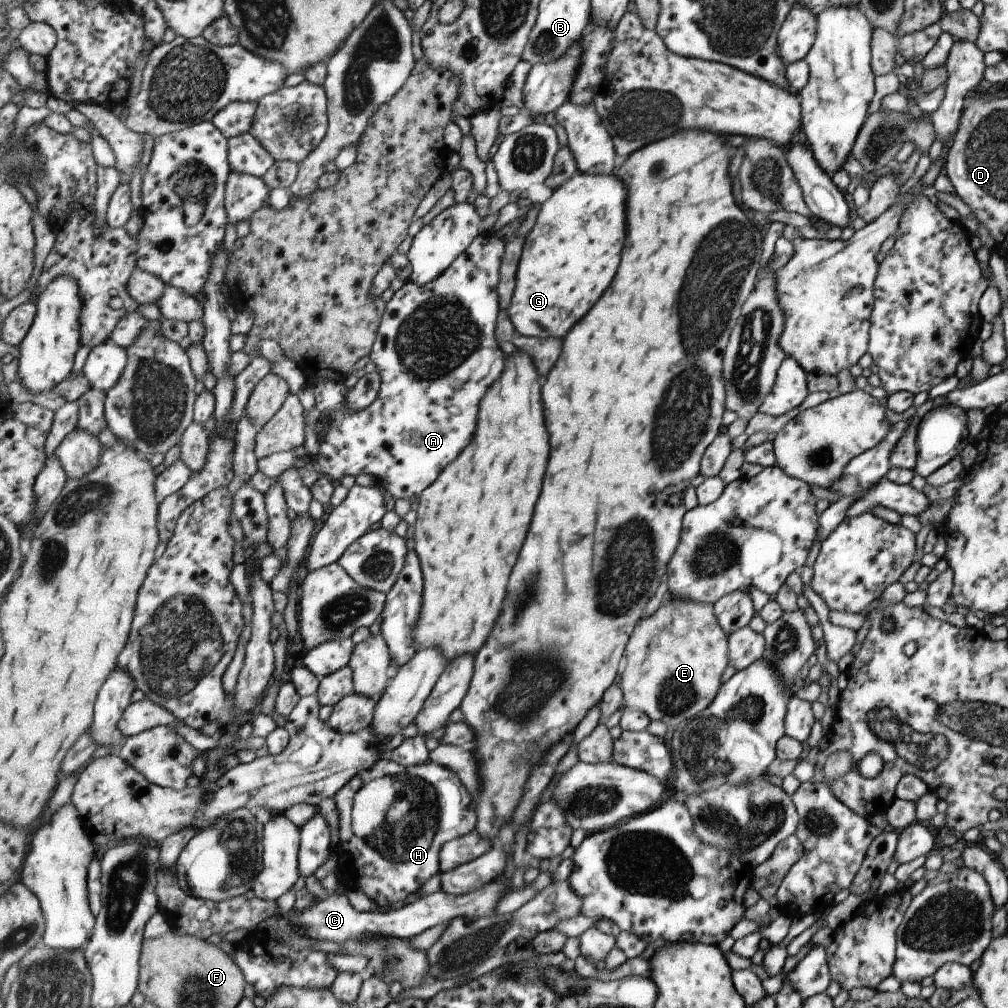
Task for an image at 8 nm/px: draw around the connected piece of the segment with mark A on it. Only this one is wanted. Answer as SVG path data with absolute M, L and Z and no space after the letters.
M483 231L479 237L469 246L469 250L465 250L465 254L461 254L461 258L457 258L457 262L453 264L439 277L437 282L429 282L429 286L419 286L416 282L405 284L389 302L389 310L385 312L385 322L379 326L375 342L373 342L373 350L369 354L369 360L376 365L376 370L381 373L382 385L379 396L375 402L361 410L353 410L349 408L344 400L345 394L348 392L345 385L335 381L325 381L314 386L313 393L317 406L315 409L319 412L319 422L325 424L324 431L317 433L320 440L318 454L314 457L315 466L323 473L335 480L343 480L345 476L359 474L370 474L375 478L376 482L385 487L396 499L415 498L420 496L441 476L441 473L456 461L461 454L461 450L465 450L477 432L477 422L479 422L479 408L481 408L481 400L484 400L485 394L489 392L491 384L497 382L497 378L501 378L503 366L506 364L505 354L495 338L495 330L497 330L497 318L499 318L499 294L497 294L497 284L499 284L499 270L504 264L505 244L506 240L497 238L494 232Z

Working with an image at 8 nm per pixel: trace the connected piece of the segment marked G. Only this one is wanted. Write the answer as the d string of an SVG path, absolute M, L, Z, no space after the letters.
M577 174L542 204L535 228L528 234L516 274L516 289L508 310L515 331L523 336L565 338L585 318L615 280L627 238L627 188L613 175Z

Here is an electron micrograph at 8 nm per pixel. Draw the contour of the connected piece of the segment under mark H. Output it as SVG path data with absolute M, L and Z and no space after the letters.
M385 756L370 769L360 770L333 798L339 814L338 846L341 854L350 860L357 874L357 887L380 906L389 906L397 900L404 901L437 872L442 872L440 852L443 845L459 836L471 834L477 826L475 798L469 794L460 776L431 760L406 767Z

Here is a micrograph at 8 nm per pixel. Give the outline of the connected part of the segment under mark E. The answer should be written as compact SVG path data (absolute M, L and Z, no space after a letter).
M665 596L652 615L641 618L641 622L637 623L626 646L626 665L620 678L625 707L642 710L653 720L660 720L675 729L682 728L685 722L703 713L716 700L723 686L723 672L729 666L728 650L728 632L718 621L715 605Z

